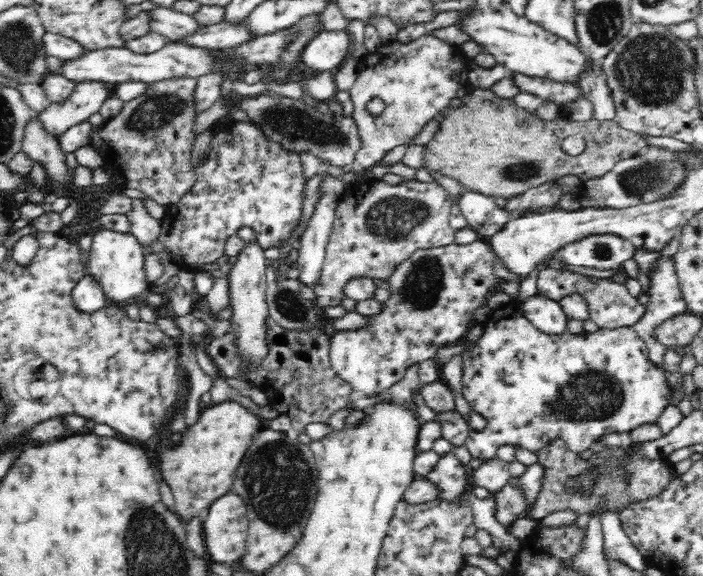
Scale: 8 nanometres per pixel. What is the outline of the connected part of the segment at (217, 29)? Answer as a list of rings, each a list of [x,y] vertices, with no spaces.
[[[224,21],[211,26],[200,25],[196,33],[182,36],[178,40],[169,40],[167,36],[164,36],[166,44],[184,43],[188,46],[200,47],[209,51],[222,50],[222,48],[228,48],[228,46],[238,46],[238,44],[252,39],[252,35],[249,34],[243,23],[233,26],[233,24]]]

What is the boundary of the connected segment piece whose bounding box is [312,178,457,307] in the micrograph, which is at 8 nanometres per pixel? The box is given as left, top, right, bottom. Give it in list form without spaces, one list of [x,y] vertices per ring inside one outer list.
[[[414,178],[394,186],[378,180],[360,181],[360,183],[352,183],[350,186],[356,188],[356,194],[352,194],[352,192],[348,196],[344,194],[339,200],[332,236],[330,236],[330,242],[326,247],[326,258],[322,262],[318,282],[312,284],[312,290],[316,294],[315,304],[318,306],[340,305],[340,300],[344,296],[342,288],[344,288],[346,280],[350,280],[354,276],[384,280],[390,276],[394,266],[400,264],[402,260],[406,260],[414,250],[438,248],[438,246],[455,243],[455,230],[450,227],[448,217],[457,197],[452,196],[438,183],[421,182]]]

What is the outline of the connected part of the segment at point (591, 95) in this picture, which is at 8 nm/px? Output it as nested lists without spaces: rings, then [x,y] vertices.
[[[599,63],[593,71],[584,73],[581,79],[579,88],[583,93],[583,98],[594,107],[593,118],[599,121],[614,121],[617,115],[616,103],[608,89],[605,75],[600,73]]]

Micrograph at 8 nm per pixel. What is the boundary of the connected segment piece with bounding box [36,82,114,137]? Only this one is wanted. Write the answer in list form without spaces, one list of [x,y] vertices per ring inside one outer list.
[[[100,82],[76,83],[76,90],[72,96],[62,103],[52,103],[44,112],[36,115],[42,123],[44,132],[52,136],[62,136],[69,128],[88,120],[96,114],[100,106],[113,97],[110,85]]]

